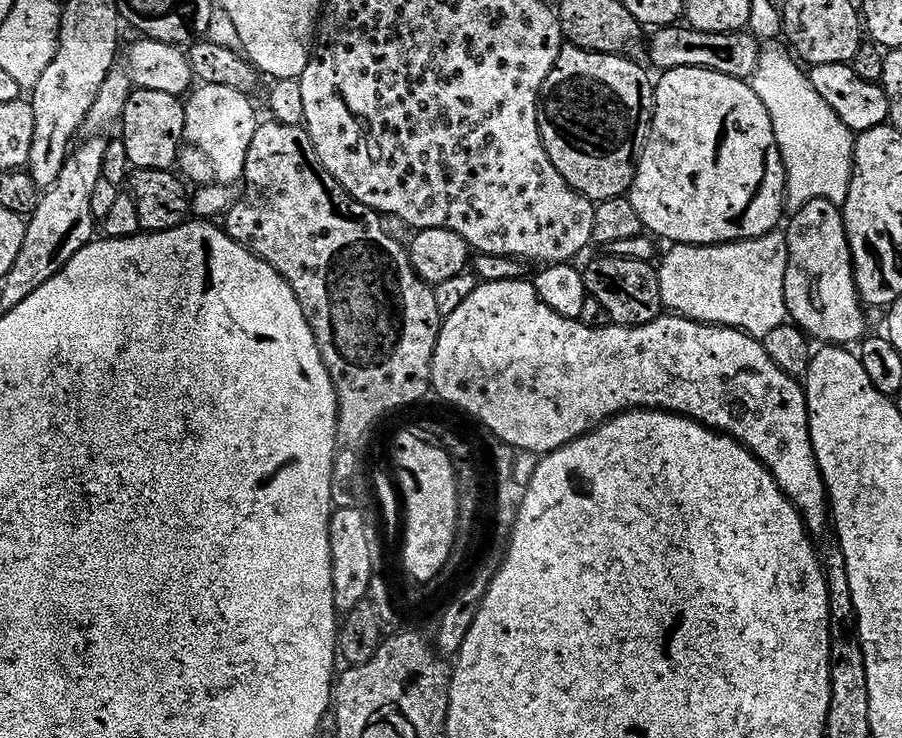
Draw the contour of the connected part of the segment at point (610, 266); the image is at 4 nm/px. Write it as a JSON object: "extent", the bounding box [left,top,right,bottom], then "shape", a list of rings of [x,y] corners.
{"extent":[583,255,664,327],"shape":[[[601,255],[601,260],[592,260],[588,265],[583,265],[584,284],[588,287],[589,297],[596,300],[608,311],[607,318],[613,325],[638,327],[654,322],[662,314],[664,303],[660,293],[660,273],[649,261],[632,260],[629,256]]]}

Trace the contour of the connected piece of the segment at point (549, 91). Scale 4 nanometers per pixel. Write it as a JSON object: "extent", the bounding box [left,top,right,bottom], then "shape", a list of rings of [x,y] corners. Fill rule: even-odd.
{"extent":[539,52,657,208],"shape":[[[590,52],[590,72],[594,74],[594,77],[584,76],[580,68],[574,68],[574,72],[544,72],[544,77],[548,79],[547,84],[540,80],[541,86],[546,88],[546,108],[552,111],[552,116],[557,120],[561,126],[548,126],[548,124],[542,124],[539,128],[539,137],[544,140],[544,148],[547,149],[550,154],[550,162],[554,165],[554,170],[561,175],[561,179],[564,179],[564,188],[571,187],[575,192],[583,192],[585,196],[588,197],[588,208],[595,205],[595,202],[601,200],[615,200],[617,198],[623,197],[625,193],[629,191],[632,187],[632,177],[634,175],[634,164],[633,161],[628,161],[632,156],[632,144],[628,139],[632,135],[636,134],[638,136],[644,136],[643,138],[648,138],[652,136],[652,121],[654,119],[654,109],[657,107],[655,95],[648,94],[644,96],[644,88],[640,84],[644,84],[648,80],[648,76],[639,68],[638,65],[632,61],[632,58],[625,58],[623,56],[607,56],[604,52]],[[568,134],[576,139],[576,147],[572,146],[572,142],[568,139]]]}

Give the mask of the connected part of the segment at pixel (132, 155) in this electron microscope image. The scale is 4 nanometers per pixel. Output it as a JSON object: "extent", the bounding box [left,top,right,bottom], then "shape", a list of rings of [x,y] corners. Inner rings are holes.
{"extent":[122,88,186,168],"shape":[[[141,88],[122,104],[124,124],[124,152],[136,168],[167,168],[177,163],[185,139],[184,118],[186,104],[181,97],[171,96],[158,90]]]}

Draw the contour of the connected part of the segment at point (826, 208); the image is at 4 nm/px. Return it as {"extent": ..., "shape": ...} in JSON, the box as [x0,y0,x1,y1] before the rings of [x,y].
{"extent":[784,200,865,346],"shape":[[[816,200],[792,217],[786,227],[788,269],[784,283],[784,297],[791,323],[809,337],[817,336],[824,340],[820,342],[832,346],[855,345],[865,335],[865,309],[860,293],[856,291],[852,251],[848,245],[848,231],[844,229],[843,211],[830,201]]]}

